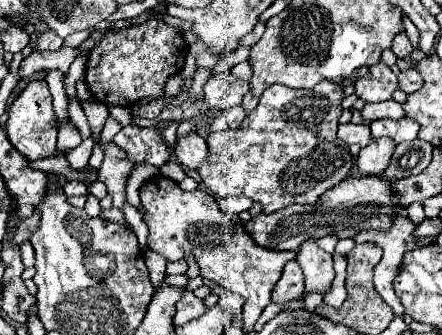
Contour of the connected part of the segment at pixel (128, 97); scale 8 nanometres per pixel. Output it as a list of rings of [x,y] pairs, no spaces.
[[[159,18],[121,32],[109,30],[89,52],[85,80],[93,98],[105,106],[133,106],[143,98],[155,100],[163,96],[165,82],[181,72],[187,52],[189,44],[183,34]]]

